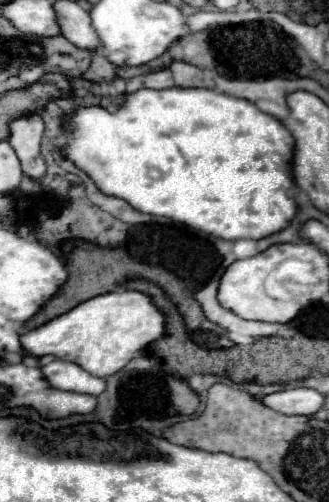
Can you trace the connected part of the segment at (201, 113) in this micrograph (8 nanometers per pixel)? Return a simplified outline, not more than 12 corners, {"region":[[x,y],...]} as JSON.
{"region":[[250,100],[76,110],[104,194],[224,240],[298,214],[294,136]]}

